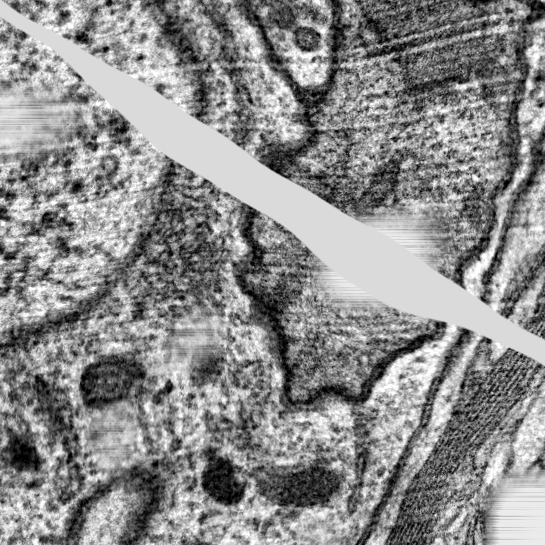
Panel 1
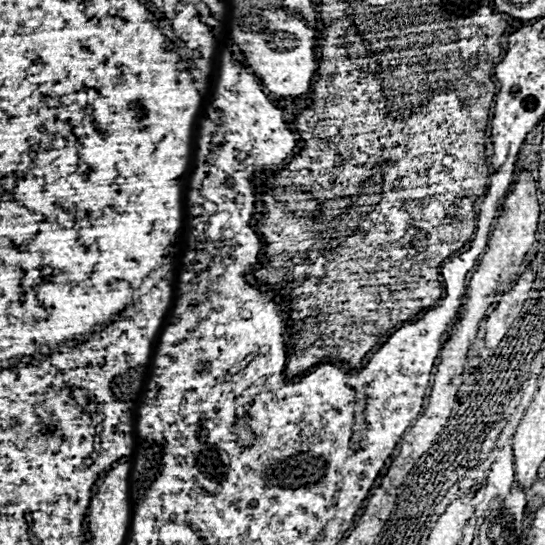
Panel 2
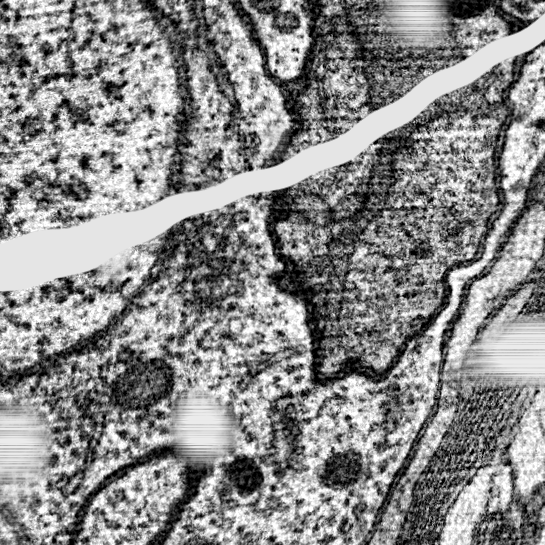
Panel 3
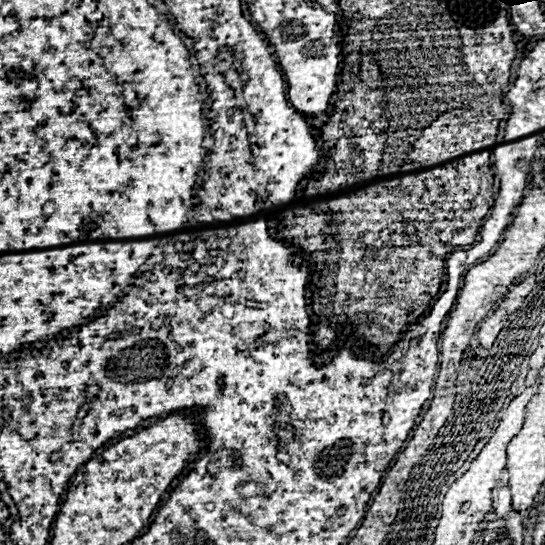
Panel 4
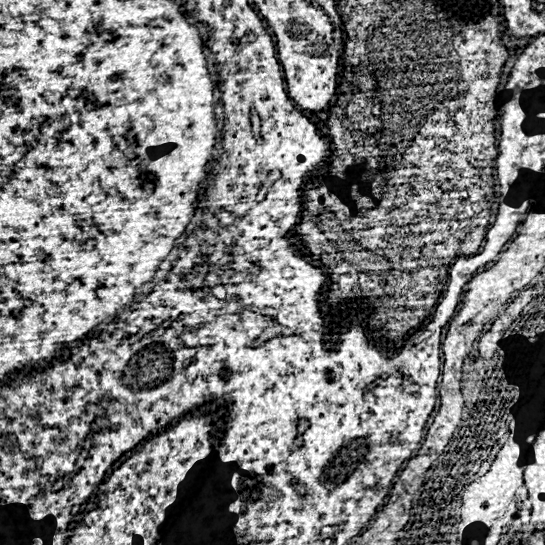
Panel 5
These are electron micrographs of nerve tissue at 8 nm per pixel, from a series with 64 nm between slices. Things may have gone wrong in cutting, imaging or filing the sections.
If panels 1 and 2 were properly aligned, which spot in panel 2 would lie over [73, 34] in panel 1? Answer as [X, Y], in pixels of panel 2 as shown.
[76, 43]

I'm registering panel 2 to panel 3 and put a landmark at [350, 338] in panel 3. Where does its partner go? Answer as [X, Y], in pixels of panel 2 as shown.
[328, 325]

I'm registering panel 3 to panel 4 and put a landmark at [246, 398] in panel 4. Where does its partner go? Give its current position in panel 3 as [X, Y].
[256, 414]

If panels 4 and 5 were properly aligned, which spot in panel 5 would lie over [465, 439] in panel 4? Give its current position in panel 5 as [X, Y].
[480, 445]

